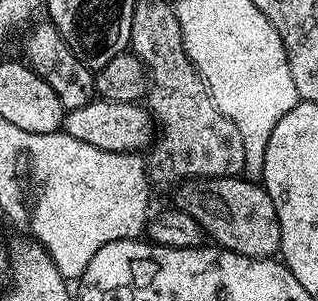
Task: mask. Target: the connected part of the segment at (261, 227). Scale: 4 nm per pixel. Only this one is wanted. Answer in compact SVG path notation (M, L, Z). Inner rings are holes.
M232 177L229 179L211 179L202 184L203 191L195 191L185 203L186 210L203 225L208 236L224 251L236 251L245 257L254 259L270 259L280 254L281 229L277 221L277 209L258 182L250 183L247 177Z

